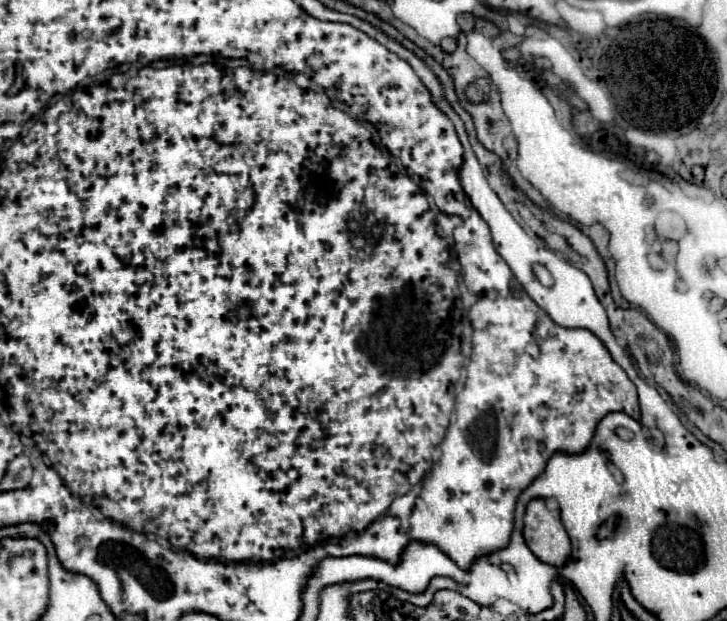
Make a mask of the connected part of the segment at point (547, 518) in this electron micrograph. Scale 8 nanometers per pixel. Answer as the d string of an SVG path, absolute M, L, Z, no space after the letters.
M543 499L527 505L523 537L533 555L553 567L563 567L571 555L571 541L561 523L559 511L549 511Z

